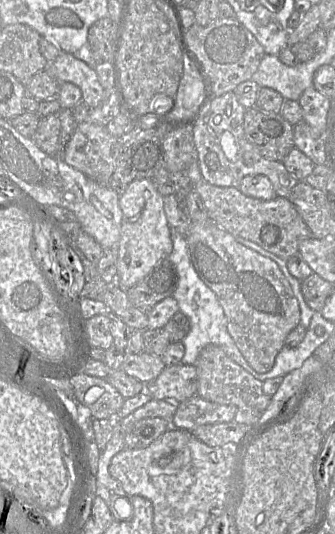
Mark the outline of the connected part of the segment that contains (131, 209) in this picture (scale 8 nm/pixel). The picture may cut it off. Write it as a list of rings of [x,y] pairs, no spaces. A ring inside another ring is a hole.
[[[152,179],[133,180],[120,193],[122,211],[121,236],[118,243],[117,285],[128,291],[142,281],[173,249],[171,227],[164,212],[164,197],[157,191]]]

